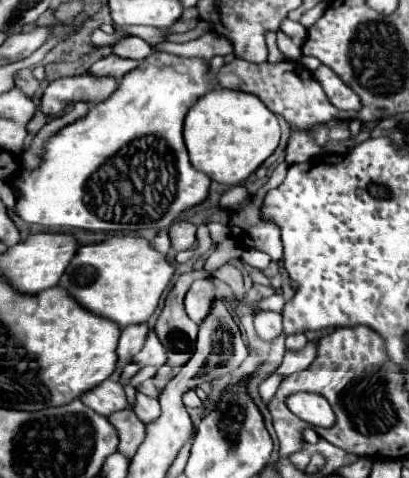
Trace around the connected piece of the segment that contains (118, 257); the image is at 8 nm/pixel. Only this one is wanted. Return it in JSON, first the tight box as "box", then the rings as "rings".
{"box":[58,232,172,330],"rings":[[[116,232],[106,242],[78,248],[58,286],[72,294],[72,298],[86,310],[116,322],[122,330],[130,324],[142,324],[154,314],[172,274],[172,264],[166,256],[156,252],[148,240],[134,234]]]}

